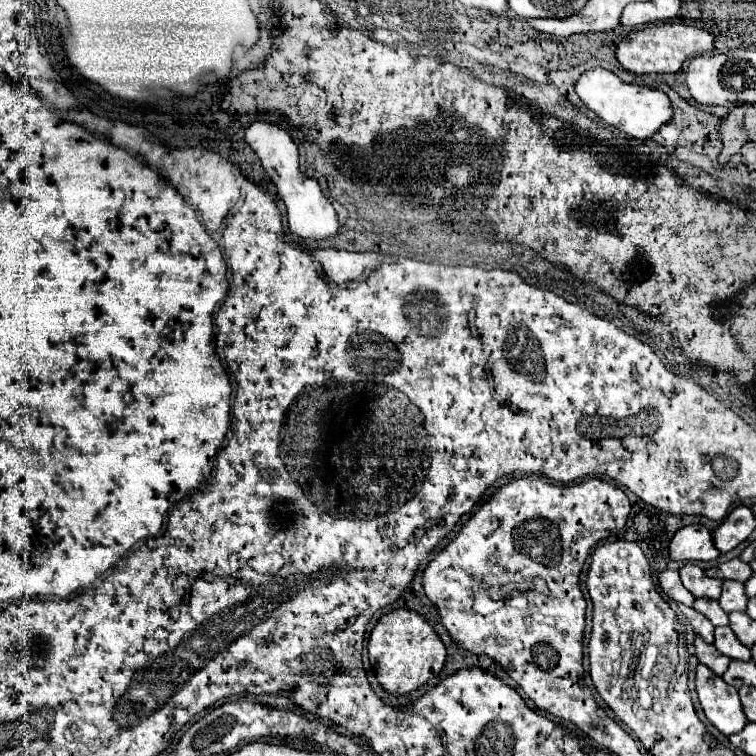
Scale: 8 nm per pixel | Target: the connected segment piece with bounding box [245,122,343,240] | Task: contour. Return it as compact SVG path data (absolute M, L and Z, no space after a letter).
M253 122L247 132L245 132L245 142L255 150L255 154L261 158L261 164L273 184L277 186L279 196L283 198L287 206L287 220L289 220L289 230L303 238L303 240L327 240L335 238L339 230L343 228L335 208L331 202L323 196L317 180L307 178L299 172L299 152L293 142L293 138L279 126L269 124L269 122Z

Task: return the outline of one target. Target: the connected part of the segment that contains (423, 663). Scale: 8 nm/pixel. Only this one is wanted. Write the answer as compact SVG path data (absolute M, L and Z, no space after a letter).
M393 610L383 614L369 636L369 662L381 688L395 696L405 696L419 690L445 662L445 646L435 630L413 610Z

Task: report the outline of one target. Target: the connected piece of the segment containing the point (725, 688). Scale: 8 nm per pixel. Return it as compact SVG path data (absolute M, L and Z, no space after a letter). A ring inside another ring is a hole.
M705 664L697 666L697 678L695 688L699 694L701 708L707 716L707 720L725 736L737 734L747 724L747 718L743 714L743 706L739 702L737 688L727 684L723 678L715 676L711 668ZM709 678L715 680L715 684L709 684Z

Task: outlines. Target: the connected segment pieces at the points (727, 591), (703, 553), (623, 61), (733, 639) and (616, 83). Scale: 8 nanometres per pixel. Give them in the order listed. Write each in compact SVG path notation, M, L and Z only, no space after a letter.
M725 580L723 582L723 592L719 596L719 604L725 612L745 612L747 606L747 596L745 596L745 586L735 580Z
M689 524L675 532L669 544L671 560L681 562L707 562L715 560L721 552L713 544L711 532L703 524Z
M651 24L643 30L629 32L617 46L619 64L633 74L667 74L677 72L687 58L713 52L713 34L685 24Z
M729 626L725 628L715 628L715 646L719 648L721 654L733 658L733 660L751 660L751 652L747 646L743 646L733 630Z
M591 68L581 74L581 78L575 82L575 92L581 98L581 102L593 110L601 120L607 124L613 124L615 128L623 130L625 134L633 138L649 138L653 136L667 120L671 120L671 102L665 92L651 90L647 86L633 86L625 84L619 76L605 68Z

